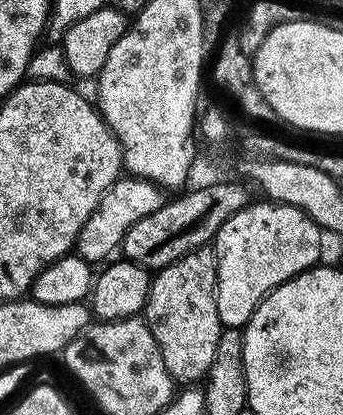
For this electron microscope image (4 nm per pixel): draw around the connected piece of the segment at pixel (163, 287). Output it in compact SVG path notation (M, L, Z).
M212 247L197 248L183 258L156 269L143 319L163 354L163 366L178 385L193 386L204 381L215 358L215 346L223 325L217 309L217 253Z

